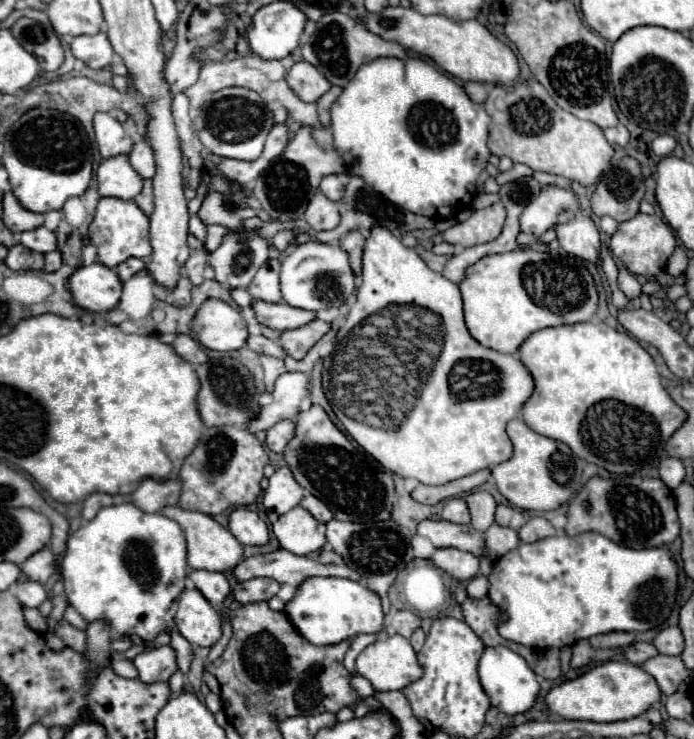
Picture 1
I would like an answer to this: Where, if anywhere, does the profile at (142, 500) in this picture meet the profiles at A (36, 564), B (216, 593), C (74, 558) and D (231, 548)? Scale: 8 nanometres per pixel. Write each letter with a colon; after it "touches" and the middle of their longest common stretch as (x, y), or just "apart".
A: apart
B: apart
C: touches (141, 509)
D: touches (166, 506)

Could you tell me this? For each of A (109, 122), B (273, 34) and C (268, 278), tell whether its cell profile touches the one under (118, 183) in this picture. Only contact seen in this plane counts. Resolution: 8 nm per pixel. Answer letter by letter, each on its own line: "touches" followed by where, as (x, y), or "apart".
A: touches (116, 156)
B: apart
C: apart

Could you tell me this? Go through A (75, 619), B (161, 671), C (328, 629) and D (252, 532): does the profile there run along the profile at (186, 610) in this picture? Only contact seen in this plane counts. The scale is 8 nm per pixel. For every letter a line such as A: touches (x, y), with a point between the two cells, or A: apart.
A: apart
B: apart
C: apart
D: apart

